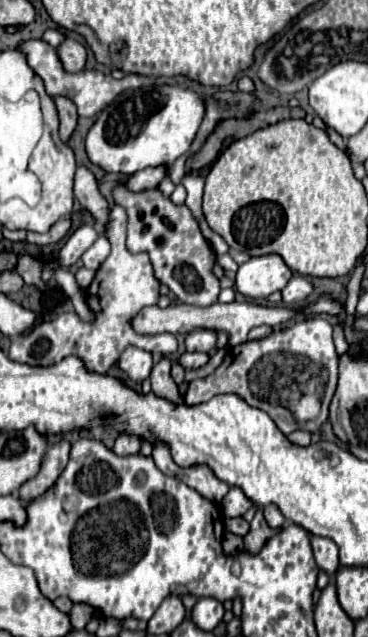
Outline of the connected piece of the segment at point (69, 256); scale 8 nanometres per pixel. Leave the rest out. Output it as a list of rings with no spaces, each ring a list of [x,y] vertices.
[[[80,226],[60,250],[62,266],[72,266],[76,260],[80,260],[80,256],[96,242],[96,238],[98,232],[94,226]]]

